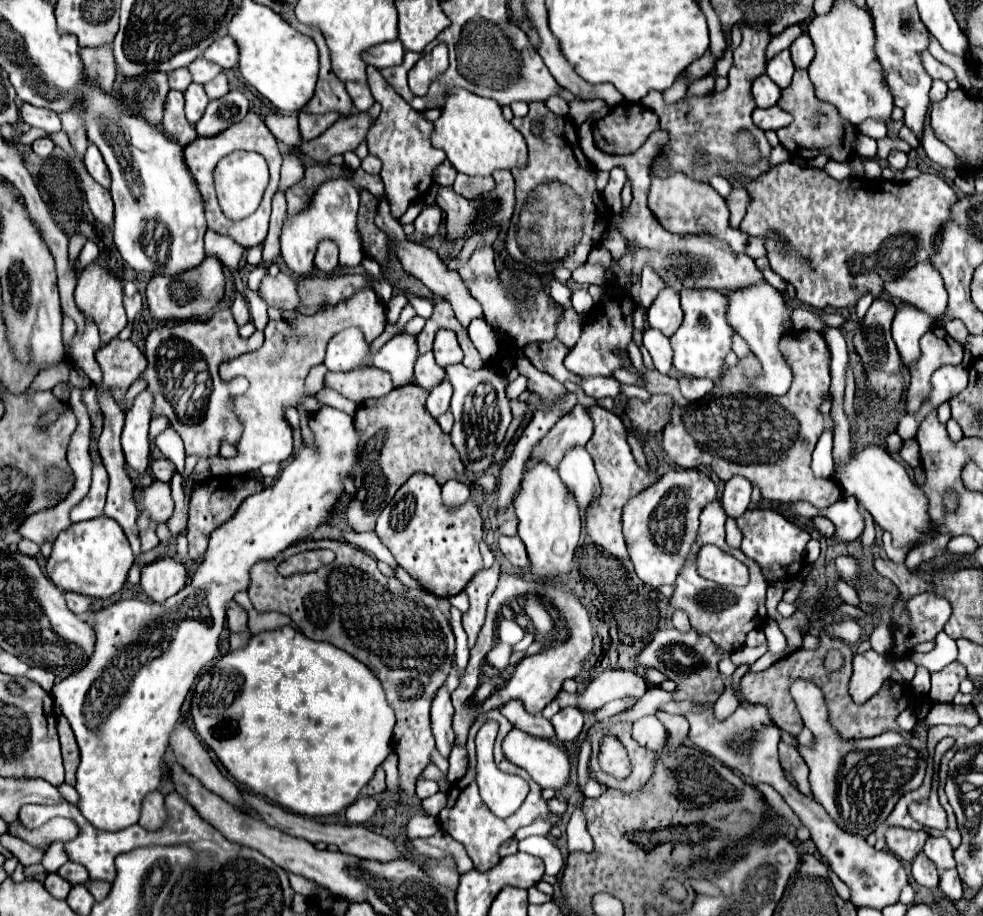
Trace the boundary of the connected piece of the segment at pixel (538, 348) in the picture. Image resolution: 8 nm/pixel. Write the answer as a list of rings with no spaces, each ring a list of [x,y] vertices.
[[[551,340],[551,342],[531,342],[523,348],[525,356],[533,362],[535,368],[551,374],[559,382],[571,381],[576,385],[581,383],[580,376],[570,373],[563,366],[563,358],[567,356],[569,348],[561,340]]]

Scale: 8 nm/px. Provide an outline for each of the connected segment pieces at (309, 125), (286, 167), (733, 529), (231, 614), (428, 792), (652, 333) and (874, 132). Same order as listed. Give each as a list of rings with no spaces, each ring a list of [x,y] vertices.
[[[307,112],[299,114],[299,130],[303,140],[311,140],[319,134],[323,134],[337,118],[341,118],[341,114],[337,112],[329,112],[329,114],[321,114],[321,116],[311,116]]]
[[[289,151],[283,158],[283,164],[281,166],[281,184],[279,184],[279,190],[281,190],[281,192],[285,192],[285,190],[291,188],[293,184],[297,184],[297,182],[303,178],[303,172],[305,172],[300,157],[292,154],[293,153]]]
[[[729,518],[729,520],[727,520],[725,530],[727,530],[727,544],[729,544],[729,546],[733,546],[733,548],[737,548],[737,546],[741,544],[741,530],[737,528],[737,524],[735,524],[735,520],[733,520],[733,518]]]
[[[231,600],[229,602],[229,608],[227,608],[227,624],[229,624],[229,630],[231,632],[245,630],[247,628],[245,620],[247,620],[247,612],[235,600]]]
[[[419,780],[419,782],[417,782],[417,796],[419,796],[421,800],[433,796],[437,790],[439,790],[439,786],[437,786],[437,782],[433,782],[433,780]]]
[[[647,328],[643,332],[643,344],[653,358],[655,368],[661,374],[667,374],[671,370],[671,360],[673,360],[673,350],[669,346],[669,338],[663,332],[657,332],[655,328]]]
[[[865,120],[863,124],[859,124],[857,126],[857,130],[861,132],[861,134],[867,134],[867,136],[871,136],[871,138],[887,138],[887,128],[881,124],[881,122],[875,122],[875,120]]]

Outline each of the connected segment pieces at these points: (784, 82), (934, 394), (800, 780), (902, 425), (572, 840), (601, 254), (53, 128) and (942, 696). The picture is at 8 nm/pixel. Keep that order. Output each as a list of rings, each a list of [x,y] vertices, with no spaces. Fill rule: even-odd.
[[[783,50],[779,54],[775,54],[769,62],[767,62],[767,72],[769,78],[775,80],[775,84],[779,88],[787,88],[791,84],[791,78],[795,74],[795,66],[791,62],[791,54],[789,50]]]
[[[947,364],[937,368],[937,372],[933,372],[931,376],[931,392],[925,398],[923,410],[931,412],[939,408],[943,402],[965,390],[965,386],[967,386],[967,368],[963,364],[957,366]]]
[[[779,742],[779,760],[781,760],[781,766],[785,772],[789,772],[793,776],[793,780],[797,782],[797,790],[801,794],[805,794],[807,798],[813,798],[811,794],[811,788],[809,788],[809,768],[807,764],[803,762],[803,758],[799,756],[797,748],[795,746],[789,746],[785,742]]]
[[[905,414],[905,416],[901,418],[901,422],[899,422],[897,434],[899,434],[903,440],[915,438],[915,434],[917,434],[917,414]]]
[[[577,808],[567,824],[567,850],[569,852],[591,852],[593,840],[585,828],[585,816]]]
[[[598,244],[590,252],[587,262],[600,263],[607,270],[612,262],[612,256],[602,244]]]
[[[23,104],[21,106],[21,116],[23,116],[23,120],[29,126],[41,128],[47,134],[53,134],[53,132],[59,132],[61,130],[59,116],[53,114],[51,110],[47,110],[47,108],[37,108],[37,106],[31,106],[31,104]]]
[[[949,664],[941,672],[931,674],[929,698],[941,704],[953,702],[953,696],[959,692],[959,682],[963,678],[967,678],[967,672],[965,668],[961,668],[961,664]]]

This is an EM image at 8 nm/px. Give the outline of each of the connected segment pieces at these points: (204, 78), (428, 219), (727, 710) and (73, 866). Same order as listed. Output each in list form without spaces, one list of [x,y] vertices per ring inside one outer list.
[[[197,58],[193,64],[189,64],[189,72],[191,72],[193,82],[207,84],[209,80],[213,80],[221,72],[221,68],[217,64],[205,60],[205,58]]]
[[[427,206],[427,208],[417,216],[417,220],[415,220],[413,224],[415,224],[415,232],[417,232],[419,236],[431,238],[431,236],[437,234],[439,222],[441,222],[441,208],[439,208],[439,206]]]
[[[731,676],[724,680],[725,691],[714,704],[714,714],[718,720],[724,720],[730,716],[738,707],[739,702],[731,689]]]
[[[67,862],[67,864],[63,864],[63,866],[57,870],[57,874],[59,874],[61,878],[69,880],[71,884],[85,884],[85,882],[89,880],[89,872],[85,870],[85,866],[81,866],[81,864],[77,864],[77,862]]]

